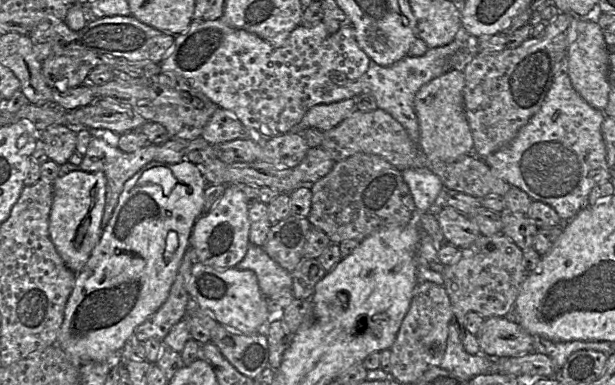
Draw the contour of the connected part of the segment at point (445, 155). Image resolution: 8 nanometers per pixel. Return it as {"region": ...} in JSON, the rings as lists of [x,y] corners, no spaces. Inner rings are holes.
{"region":[[[450,70],[424,84],[414,100],[420,127],[419,147],[431,160],[454,161],[473,154],[473,135],[464,108],[465,78],[460,70]]]}

